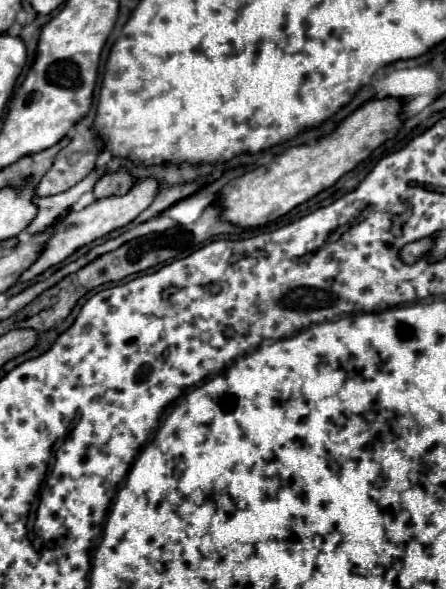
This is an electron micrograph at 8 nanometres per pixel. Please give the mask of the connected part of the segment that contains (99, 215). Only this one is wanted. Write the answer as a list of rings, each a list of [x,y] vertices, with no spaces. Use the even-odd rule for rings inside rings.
[[[146,178],[146,180],[142,180],[142,182],[136,182],[136,184],[130,188],[130,192],[124,194],[124,196],[100,198],[100,200],[92,202],[90,206],[86,206],[86,208],[80,210],[80,212],[70,210],[70,212],[62,218],[62,222],[58,222],[56,228],[52,228],[54,234],[52,234],[52,238],[48,240],[48,246],[44,248],[44,254],[20,276],[20,280],[22,280],[22,282],[24,282],[24,280],[32,280],[34,276],[42,274],[46,268],[50,268],[50,266],[60,264],[62,260],[66,260],[66,258],[68,258],[72,252],[76,252],[80,246],[90,244],[90,242],[102,238],[102,236],[110,234],[112,230],[118,230],[118,228],[130,224],[142,210],[146,210],[146,208],[152,204],[152,200],[156,198],[158,190],[160,190],[160,182],[158,182],[156,178]]]

